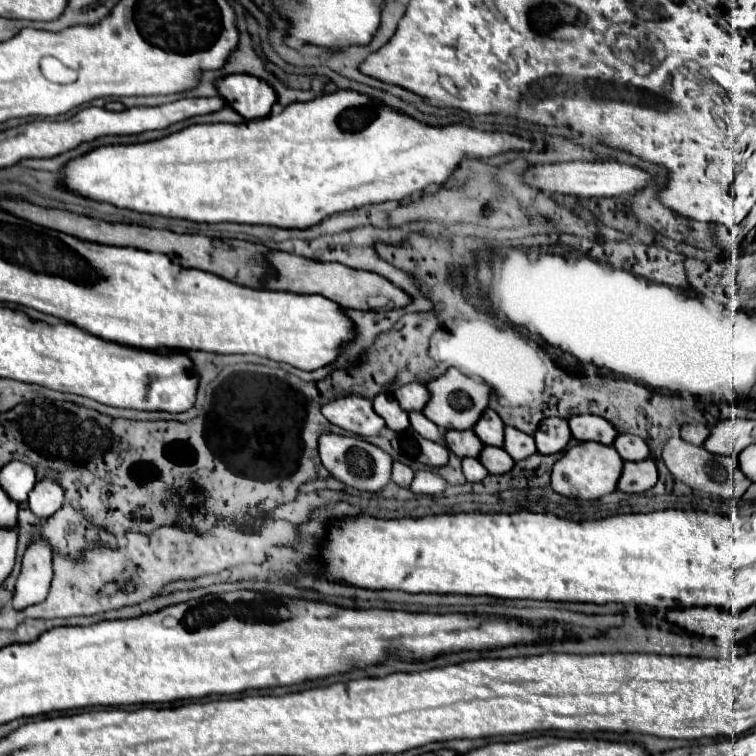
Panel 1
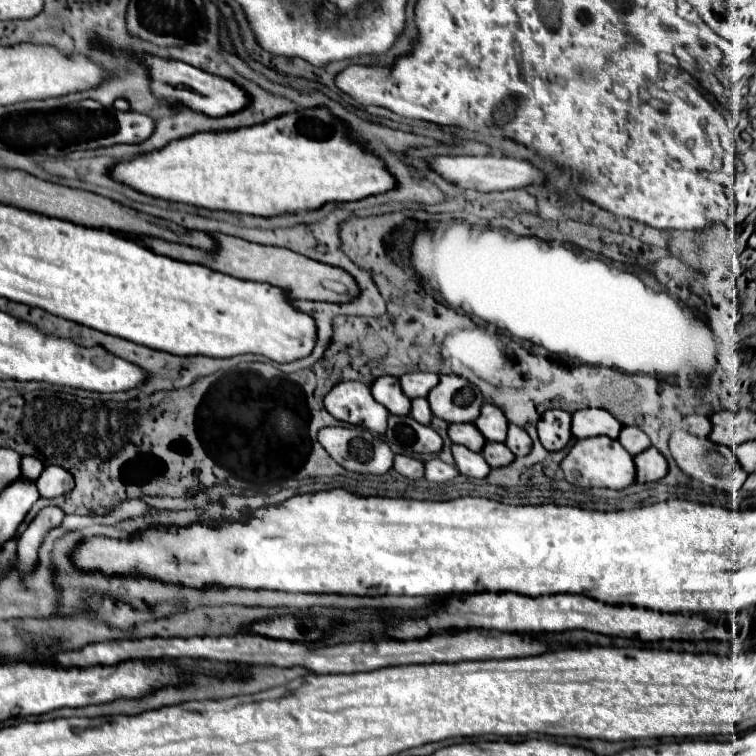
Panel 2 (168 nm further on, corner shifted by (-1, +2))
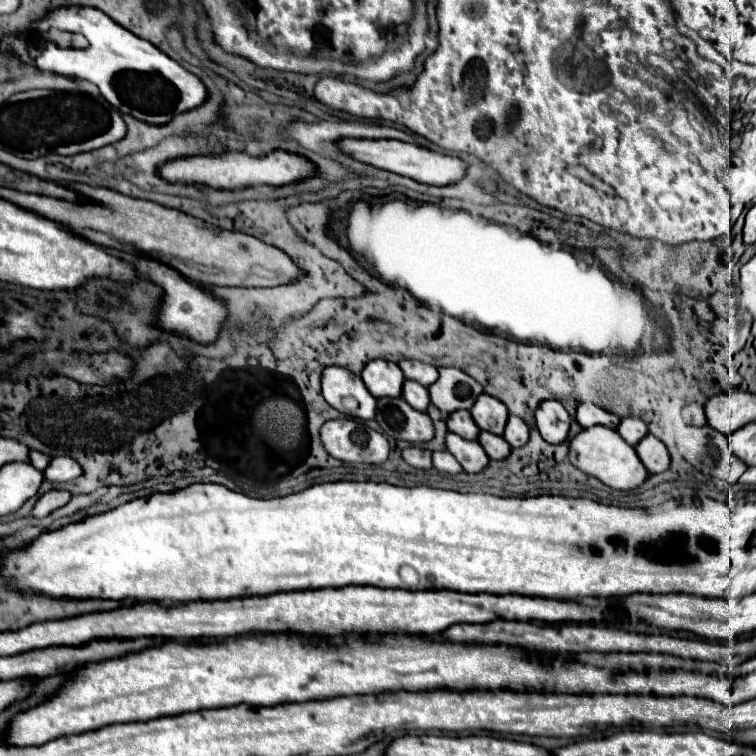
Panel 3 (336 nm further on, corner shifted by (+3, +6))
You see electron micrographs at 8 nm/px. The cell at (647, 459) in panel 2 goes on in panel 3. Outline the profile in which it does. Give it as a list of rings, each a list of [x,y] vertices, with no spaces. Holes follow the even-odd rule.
[[[647,433],[637,445],[635,445],[635,451],[639,455],[639,459],[643,461],[645,469],[649,473],[663,473],[667,467],[669,467],[669,453],[667,453],[667,447],[657,439],[653,437],[651,433]]]

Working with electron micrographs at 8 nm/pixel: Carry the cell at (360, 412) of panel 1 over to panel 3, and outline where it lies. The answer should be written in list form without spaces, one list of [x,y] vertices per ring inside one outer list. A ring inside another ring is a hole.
[[[327,367],[323,371],[323,397],[339,413],[359,419],[373,419],[377,411],[377,399],[367,391],[359,375],[343,367]]]

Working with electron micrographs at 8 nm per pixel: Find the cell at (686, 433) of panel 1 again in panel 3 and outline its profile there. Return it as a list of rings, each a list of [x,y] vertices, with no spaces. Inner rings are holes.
[[[697,403],[687,405],[687,407],[683,409],[683,419],[685,419],[685,423],[689,423],[689,425],[697,425],[697,427],[705,425],[705,413],[703,413],[703,407],[697,405]]]

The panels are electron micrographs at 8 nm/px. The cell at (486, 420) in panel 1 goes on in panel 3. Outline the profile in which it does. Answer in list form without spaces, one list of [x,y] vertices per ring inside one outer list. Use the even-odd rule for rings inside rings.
[[[483,393],[471,407],[471,417],[481,431],[503,435],[509,413],[507,413],[507,407],[499,399]]]

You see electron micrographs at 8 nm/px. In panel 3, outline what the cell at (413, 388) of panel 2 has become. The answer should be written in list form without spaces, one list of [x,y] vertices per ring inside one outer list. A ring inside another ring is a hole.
[[[407,359],[407,361],[401,361],[399,367],[401,367],[405,379],[417,381],[417,383],[421,383],[423,387],[429,387],[429,385],[437,379],[437,369],[431,367],[431,365],[427,365],[427,363],[421,363],[421,361],[411,361],[411,359]]]

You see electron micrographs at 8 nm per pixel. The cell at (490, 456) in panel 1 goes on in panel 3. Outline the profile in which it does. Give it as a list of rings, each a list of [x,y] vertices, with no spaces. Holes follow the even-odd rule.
[[[483,431],[477,441],[481,443],[481,447],[489,455],[489,459],[505,459],[511,453],[509,443],[503,437],[499,437],[499,435],[491,435],[491,433]]]

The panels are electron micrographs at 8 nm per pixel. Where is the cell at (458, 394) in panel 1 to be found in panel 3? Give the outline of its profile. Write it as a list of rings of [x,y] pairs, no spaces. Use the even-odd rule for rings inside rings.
[[[441,367],[439,379],[429,387],[431,403],[443,413],[471,409],[481,393],[483,387],[455,367]]]

